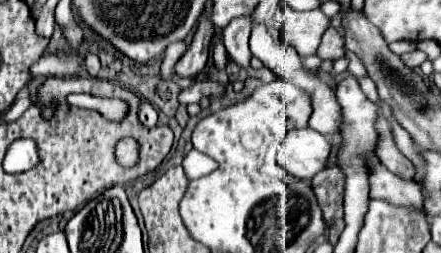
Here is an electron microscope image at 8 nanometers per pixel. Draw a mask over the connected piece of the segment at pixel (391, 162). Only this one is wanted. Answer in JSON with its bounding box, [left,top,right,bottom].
[377,112,413,178]

